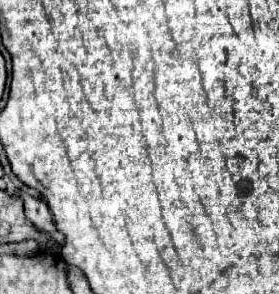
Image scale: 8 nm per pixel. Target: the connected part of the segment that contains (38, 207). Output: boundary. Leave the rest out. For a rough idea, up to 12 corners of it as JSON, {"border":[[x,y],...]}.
{"border":[[24,191],[26,217],[63,245],[64,236],[54,227],[52,213],[44,201]]}

